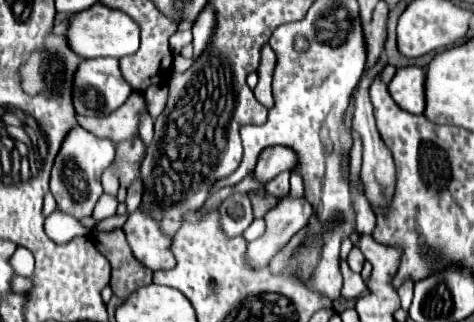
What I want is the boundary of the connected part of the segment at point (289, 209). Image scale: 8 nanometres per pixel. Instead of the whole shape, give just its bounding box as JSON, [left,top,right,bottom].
[248,198,312,266]

